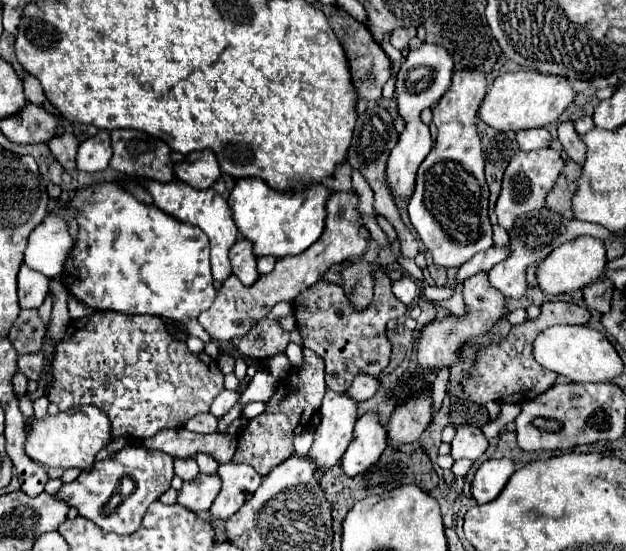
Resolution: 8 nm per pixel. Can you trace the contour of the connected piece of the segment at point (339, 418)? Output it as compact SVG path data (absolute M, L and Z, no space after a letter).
M326 390L320 412L322 422L316 428L308 458L318 470L328 470L340 462L350 444L356 422L356 402L346 394Z

